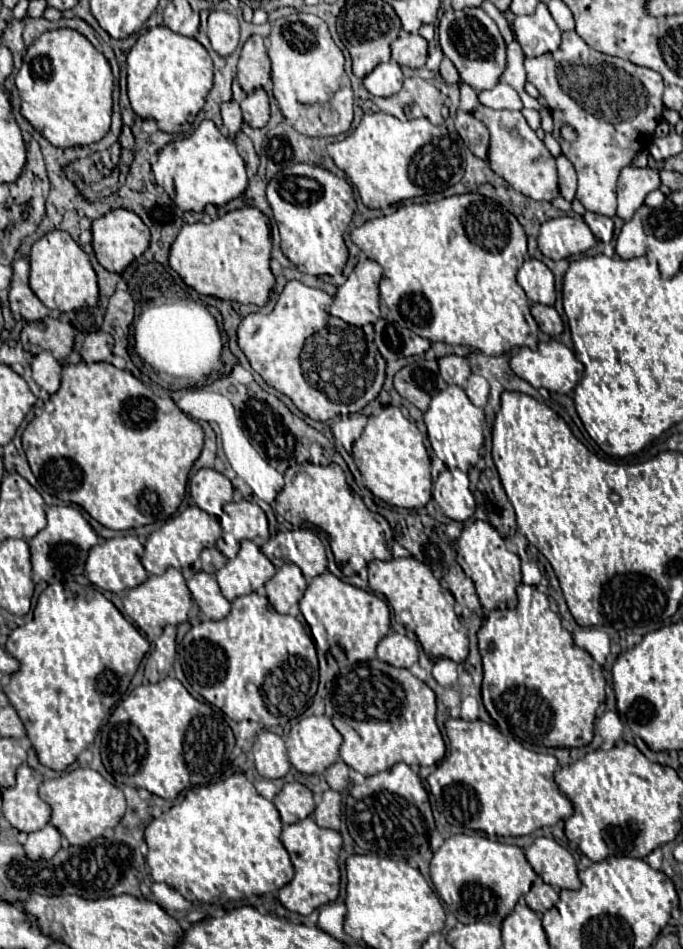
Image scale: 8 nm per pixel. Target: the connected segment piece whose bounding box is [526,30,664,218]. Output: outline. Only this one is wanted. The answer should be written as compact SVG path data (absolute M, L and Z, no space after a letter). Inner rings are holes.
M576 30L562 32L562 44L550 56L552 60L548 60L548 70L536 70L536 76L534 70L532 74L528 72L526 64L528 82L534 78L544 80L536 82L534 86L546 98L554 118L552 136L558 140L562 154L574 164L578 172L576 198L584 204L586 210L612 218L616 214L618 174L626 164L632 162L638 152L646 148L654 128L660 122L664 110L662 76L650 68L642 68L628 60L610 58L596 52L576 34ZM562 124L576 128L576 142L562 140Z

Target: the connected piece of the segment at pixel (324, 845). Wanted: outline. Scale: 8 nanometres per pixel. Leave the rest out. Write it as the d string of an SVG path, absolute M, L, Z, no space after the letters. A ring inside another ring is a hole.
M304 818L296 824L288 824L280 836L284 848L290 854L294 864L294 878L284 888L278 890L278 900L284 908L298 914L312 914L316 908L334 902L340 892L340 870L338 870L338 852L342 848L342 836L334 830L320 828L312 818Z

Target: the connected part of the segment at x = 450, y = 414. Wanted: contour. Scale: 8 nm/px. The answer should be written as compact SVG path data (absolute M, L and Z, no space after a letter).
M448 386L446 390L438 392L430 408L424 412L424 422L428 428L428 438L430 444L436 452L436 456L450 468L458 468L462 472L468 472L480 458L480 448L482 448L482 422L484 422L484 412L476 408L466 392L460 386Z

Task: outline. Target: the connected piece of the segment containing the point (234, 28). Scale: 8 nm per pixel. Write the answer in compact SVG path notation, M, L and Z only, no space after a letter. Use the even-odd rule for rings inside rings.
M216 10L208 16L208 38L212 48L220 56L228 56L236 50L240 40L240 24L238 20L224 10Z

